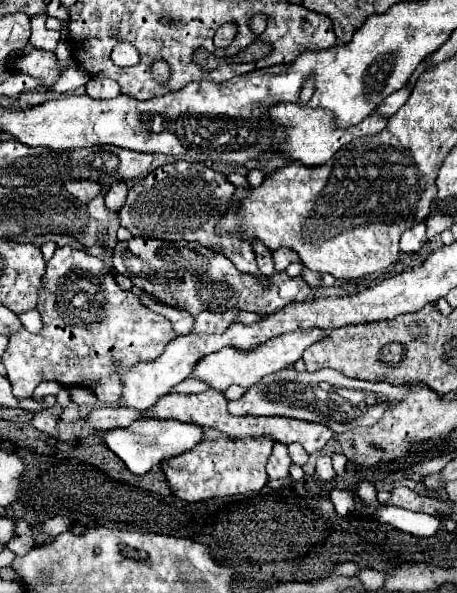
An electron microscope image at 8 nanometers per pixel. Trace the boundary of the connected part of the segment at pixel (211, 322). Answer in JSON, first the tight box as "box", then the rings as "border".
{"box":[192,308,260,332],"border":[[[230,308],[222,314],[214,314],[214,312],[202,312],[198,316],[194,316],[194,328],[192,332],[224,332],[230,324],[234,322],[242,322],[242,324],[252,324],[260,320],[260,314],[252,314],[252,312],[244,312],[240,308]]]}

